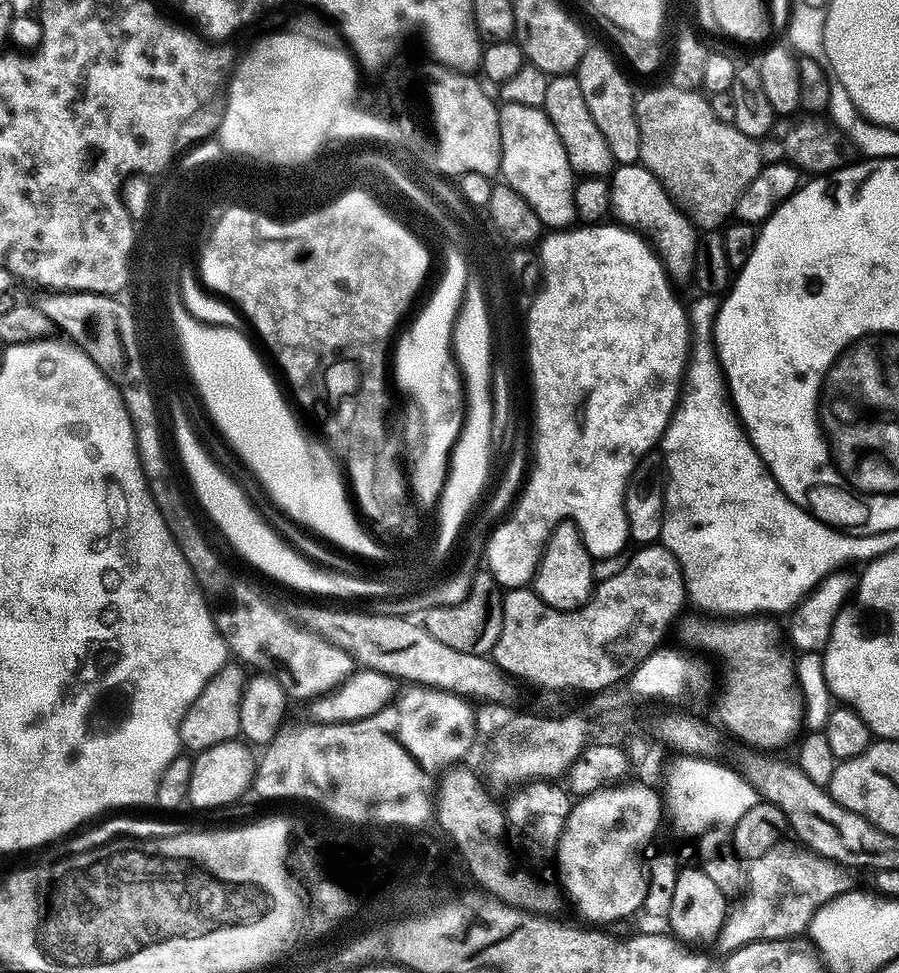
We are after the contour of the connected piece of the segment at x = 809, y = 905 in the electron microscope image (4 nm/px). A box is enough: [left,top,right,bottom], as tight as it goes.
[718,842,849,953]

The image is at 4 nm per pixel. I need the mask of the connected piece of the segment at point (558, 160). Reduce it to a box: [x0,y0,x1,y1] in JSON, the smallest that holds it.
[499,104,577,230]

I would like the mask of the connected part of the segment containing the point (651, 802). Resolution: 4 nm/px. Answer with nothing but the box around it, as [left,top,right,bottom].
[556,782,662,926]

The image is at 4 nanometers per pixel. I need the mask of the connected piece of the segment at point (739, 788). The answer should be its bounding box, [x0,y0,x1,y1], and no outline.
[666,756,758,837]

